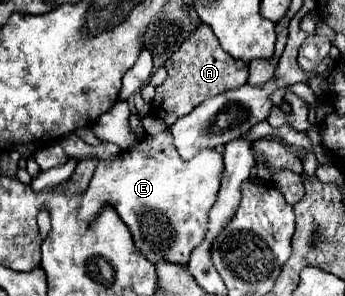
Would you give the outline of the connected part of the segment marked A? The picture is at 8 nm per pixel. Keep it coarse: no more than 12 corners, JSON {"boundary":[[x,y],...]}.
{"boundary":[[204,23],[166,61],[152,115],[168,127],[248,81]]}

